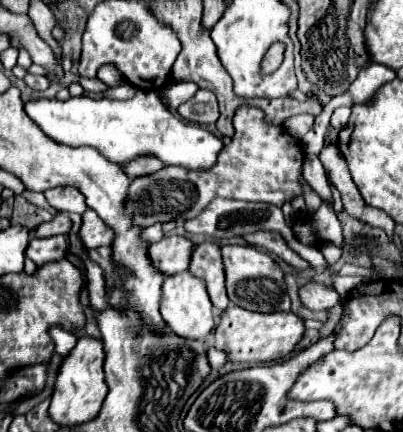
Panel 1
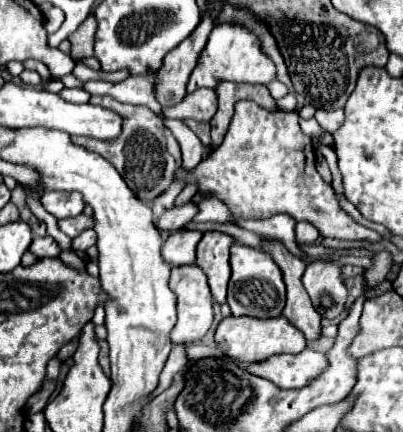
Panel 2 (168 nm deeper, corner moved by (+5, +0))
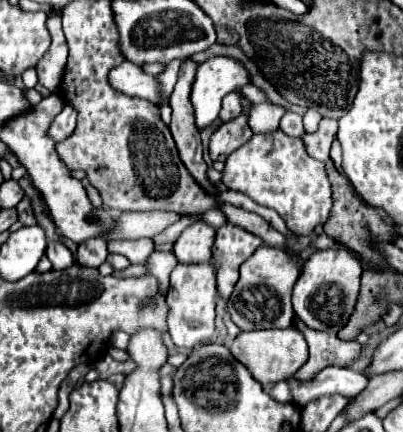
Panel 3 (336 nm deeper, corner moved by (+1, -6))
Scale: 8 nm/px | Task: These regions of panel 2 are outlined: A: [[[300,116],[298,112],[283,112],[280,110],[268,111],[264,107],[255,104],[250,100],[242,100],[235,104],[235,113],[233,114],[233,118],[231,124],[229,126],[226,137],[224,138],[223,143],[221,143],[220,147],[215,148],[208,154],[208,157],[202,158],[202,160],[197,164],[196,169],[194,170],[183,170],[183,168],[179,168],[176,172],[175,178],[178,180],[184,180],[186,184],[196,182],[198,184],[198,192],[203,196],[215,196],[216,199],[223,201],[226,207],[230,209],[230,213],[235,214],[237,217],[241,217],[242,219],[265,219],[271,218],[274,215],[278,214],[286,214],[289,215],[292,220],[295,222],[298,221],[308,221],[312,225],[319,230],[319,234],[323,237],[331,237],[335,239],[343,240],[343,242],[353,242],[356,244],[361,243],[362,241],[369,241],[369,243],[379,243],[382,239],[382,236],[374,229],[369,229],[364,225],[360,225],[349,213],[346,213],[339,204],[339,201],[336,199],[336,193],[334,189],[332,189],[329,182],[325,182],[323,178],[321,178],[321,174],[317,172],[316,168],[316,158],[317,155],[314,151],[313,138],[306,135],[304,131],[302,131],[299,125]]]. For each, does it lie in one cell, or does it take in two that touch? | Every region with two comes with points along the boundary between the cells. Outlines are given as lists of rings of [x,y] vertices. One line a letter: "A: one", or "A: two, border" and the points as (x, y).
A: one

